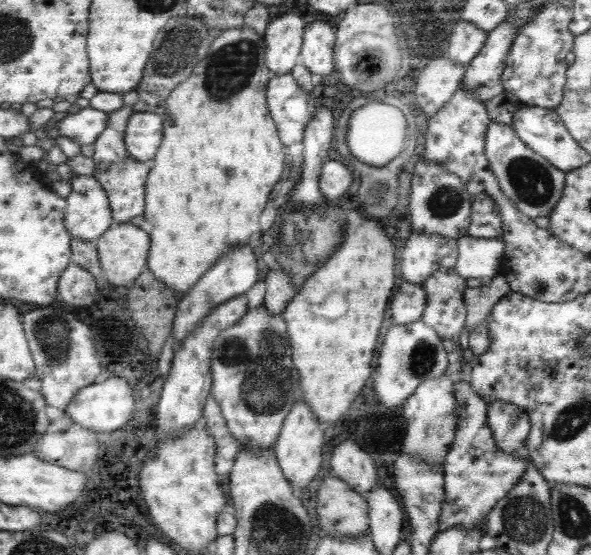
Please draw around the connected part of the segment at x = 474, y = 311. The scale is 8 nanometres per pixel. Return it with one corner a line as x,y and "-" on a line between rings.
502,273
496,275
490,283
482,283
475,288
467,287
463,291
467,310
465,326
469,333
474,330
474,326
487,320
494,305
508,292
510,292
510,285

